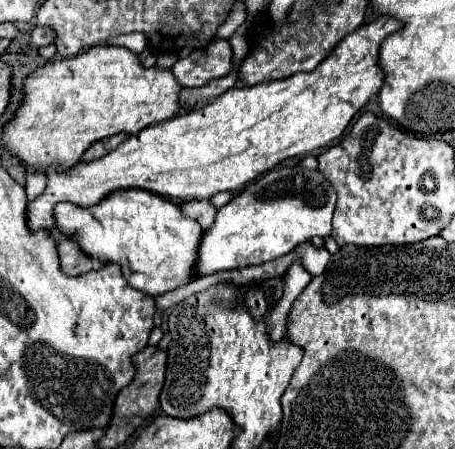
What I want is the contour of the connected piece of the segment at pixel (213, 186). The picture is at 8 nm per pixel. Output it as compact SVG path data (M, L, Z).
M377 17L375 21L361 25L351 37L345 37L319 65L319 69L311 73L295 73L287 79L267 81L253 87L233 87L223 95L215 97L211 103L181 113L163 123L155 123L145 127L141 133L131 135L123 145L119 145L113 153L101 157L93 163L77 163L75 167L63 173L47 173L49 181L43 191L27 209L27 223L31 229L55 229L53 223L53 205L59 201L71 201L81 207L89 207L99 199L107 197L107 193L117 189L147 189L157 195L177 197L177 199L209 199L219 191L239 191L255 177L271 171L283 159L295 155L309 155L331 145L349 125L353 115L379 91L383 83L383 71L377 63L381 41L395 33L401 27L393 17Z

